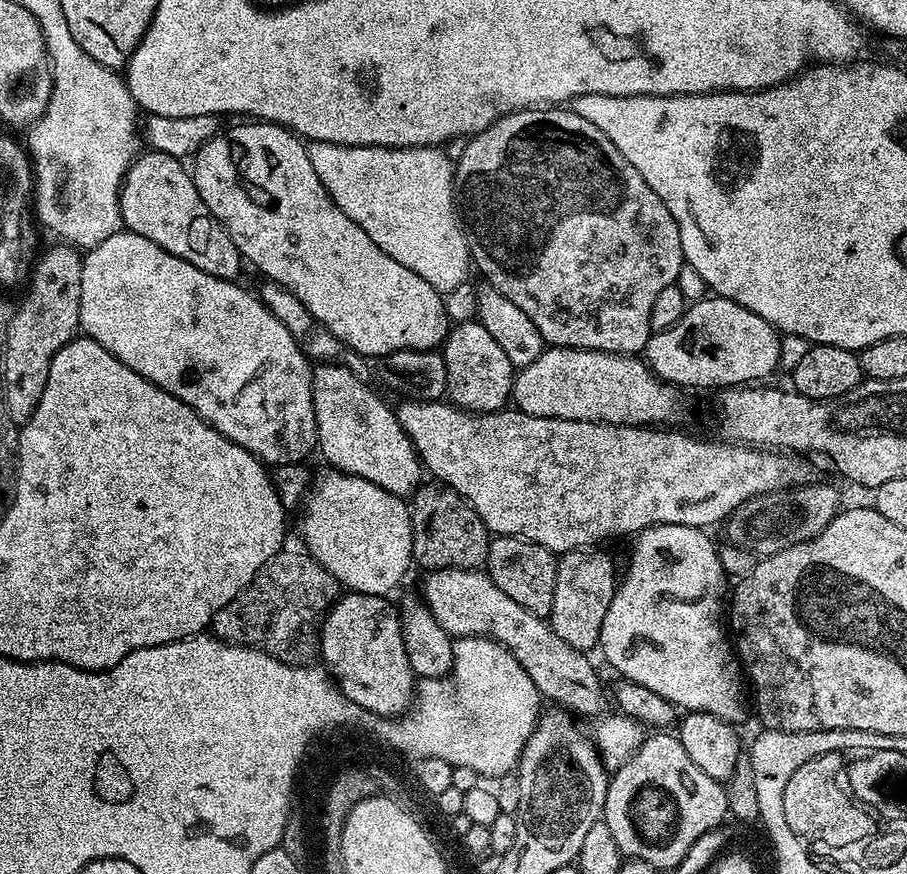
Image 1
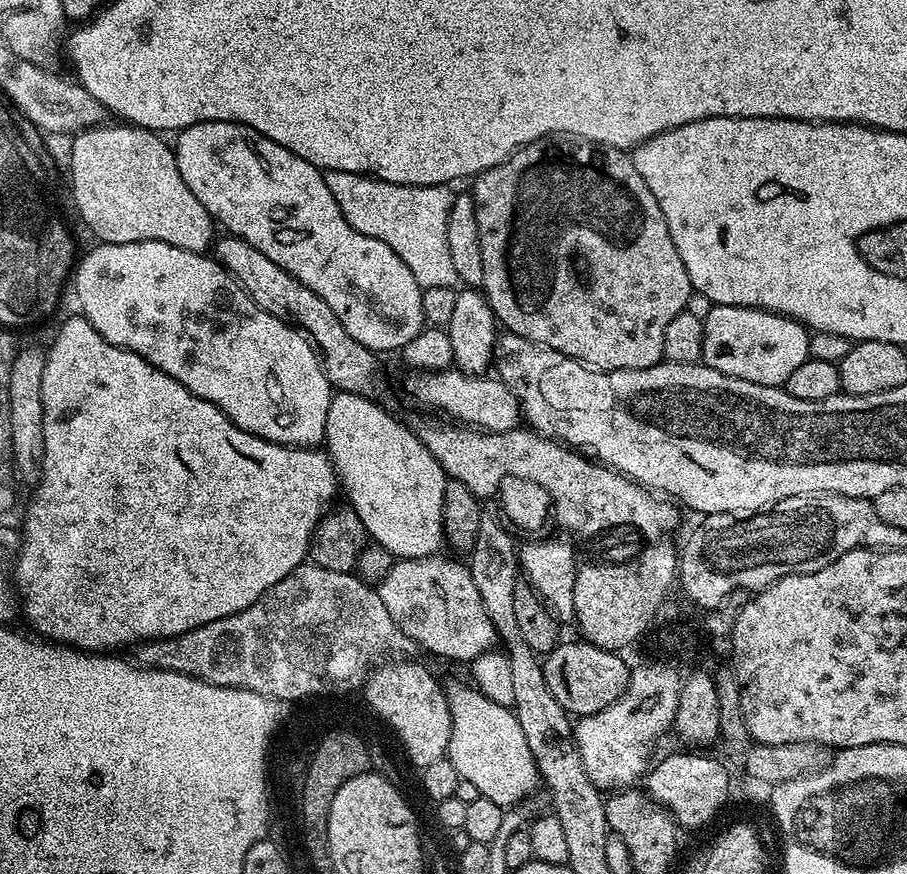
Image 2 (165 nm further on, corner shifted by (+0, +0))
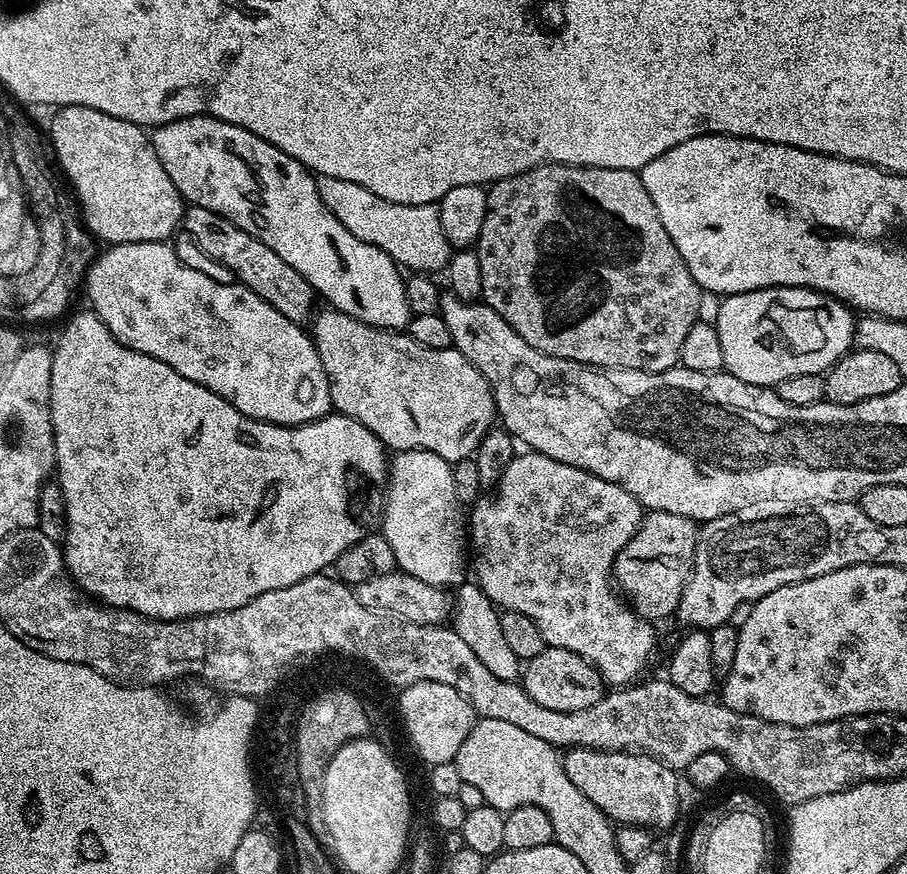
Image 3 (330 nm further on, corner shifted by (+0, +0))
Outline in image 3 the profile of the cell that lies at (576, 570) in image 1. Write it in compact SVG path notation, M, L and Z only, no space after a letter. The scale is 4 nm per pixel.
M648 512L634 538L630 538L617 554L612 579L619 595L639 616L659 622L675 613L682 590L692 573L697 531L697 521L682 514Z

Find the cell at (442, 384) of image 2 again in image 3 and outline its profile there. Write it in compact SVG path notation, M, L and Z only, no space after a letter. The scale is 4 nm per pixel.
M324 308L322 310L324 311L320 314L318 312L313 317L312 323L314 322L314 324L312 328L310 327L310 334L319 352L319 357L322 358L323 369L326 370L332 407L339 415L354 418L362 426L366 426L366 430L374 433L385 449L391 450L393 453L421 448L422 450L430 450L434 454L438 454L438 458L449 462L467 460L475 453L482 442L482 438L487 434L488 429L493 427L494 421L497 419L496 403L486 378L482 378L480 371L462 353L454 347L446 350L430 350L430 346L418 346L418 342L414 342L414 338L410 338L403 331L390 328L375 328L350 318L350 314L342 314L332 308Z

